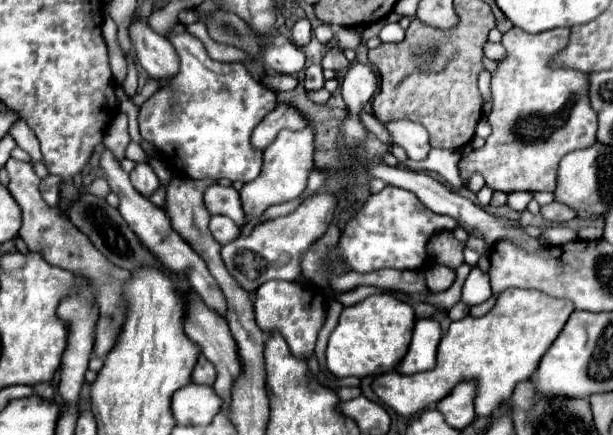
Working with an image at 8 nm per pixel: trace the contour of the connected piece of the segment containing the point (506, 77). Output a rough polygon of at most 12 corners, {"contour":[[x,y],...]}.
{"contour":[[511,28],[493,128],[459,162],[501,192],[555,192],[595,144],[589,76],[551,66],[569,28]]}

